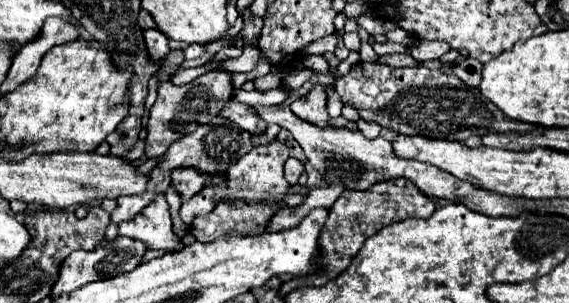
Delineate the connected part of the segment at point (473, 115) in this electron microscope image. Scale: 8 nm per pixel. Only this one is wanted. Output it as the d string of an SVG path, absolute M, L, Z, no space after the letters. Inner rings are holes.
M358 62L346 76L336 82L336 92L344 104L358 108L360 116L368 122L378 122L384 128L392 128L400 134L424 134L428 138L468 140L470 136L518 132L528 134L536 126L508 118L500 108L482 96L480 88L466 86L456 76L446 76L440 70L428 70L424 66L414 68L390 68L380 62ZM372 88L380 92L372 94Z

